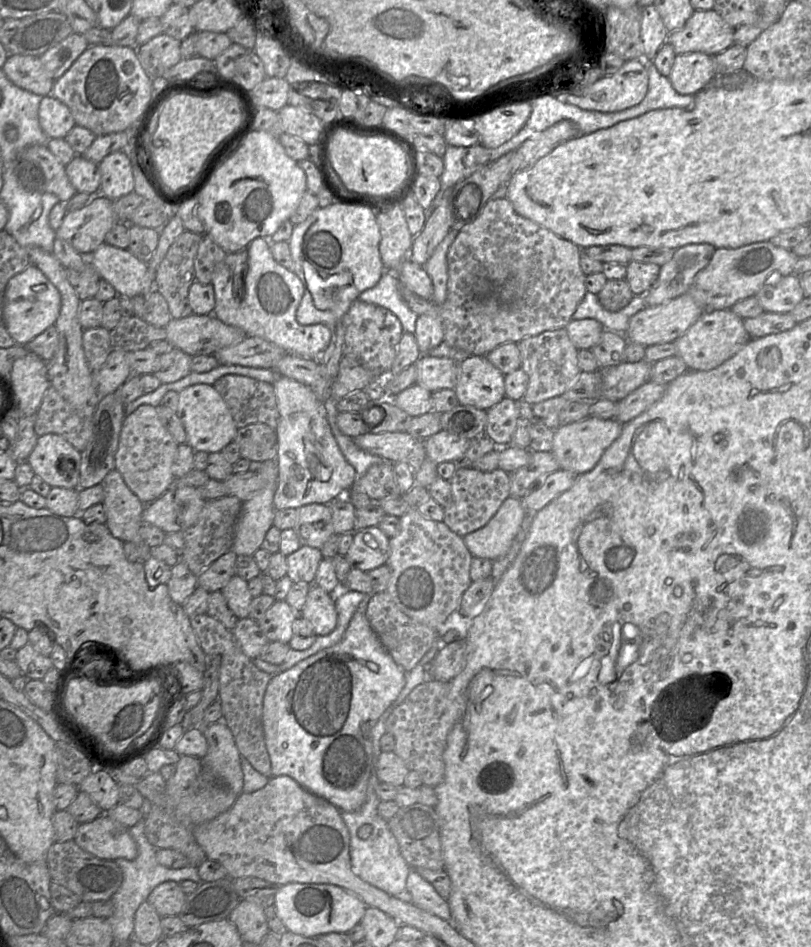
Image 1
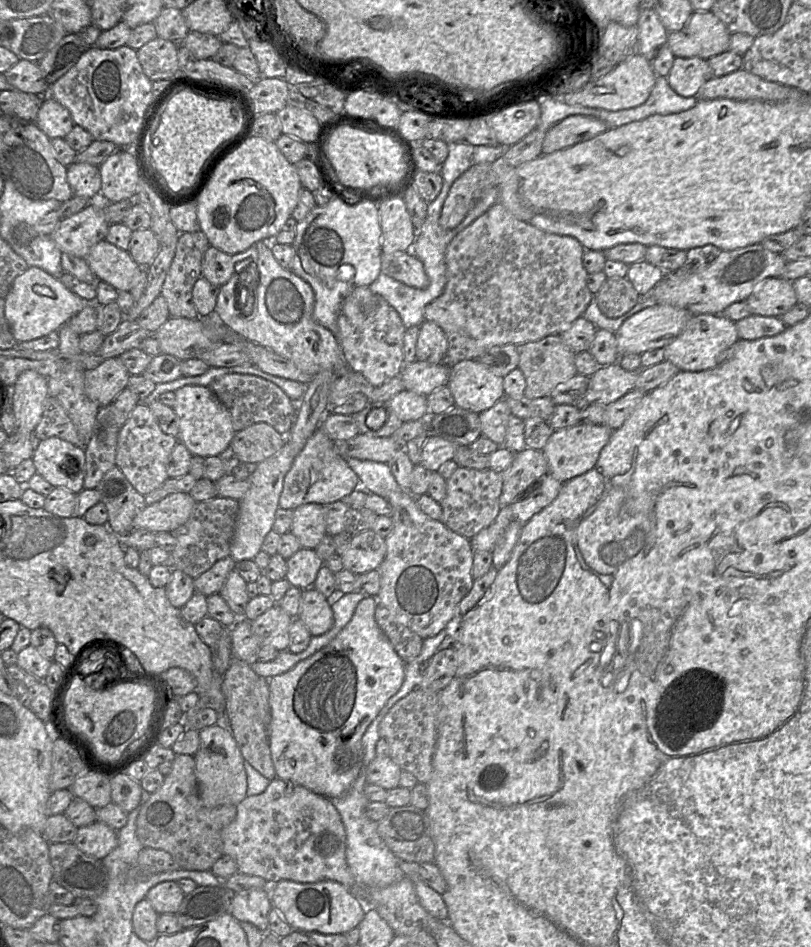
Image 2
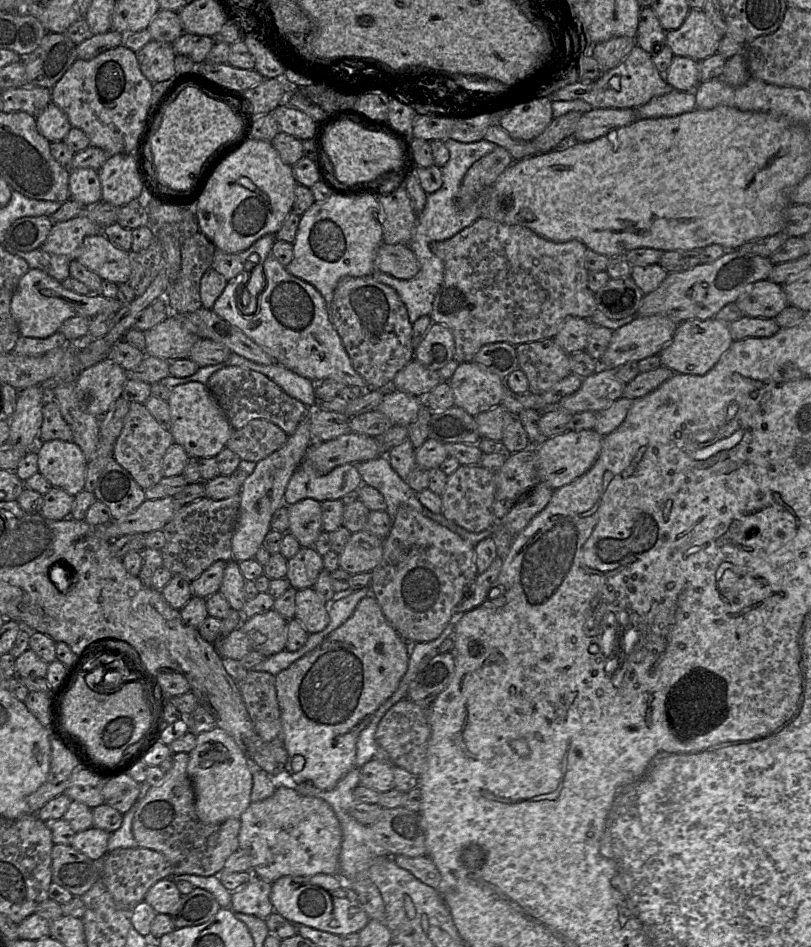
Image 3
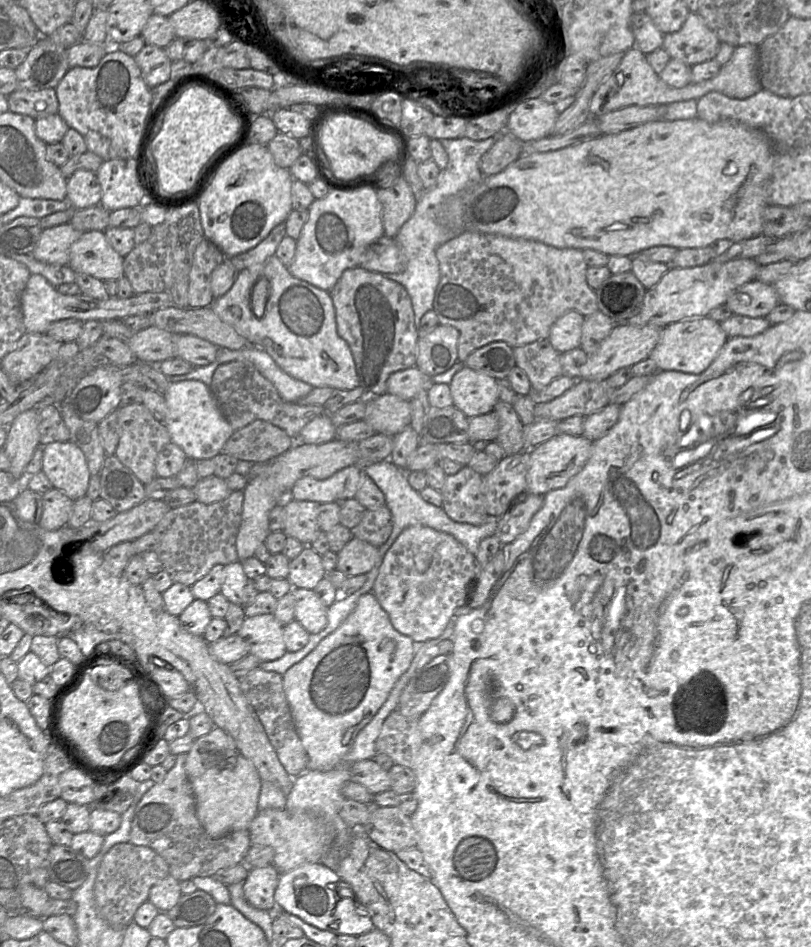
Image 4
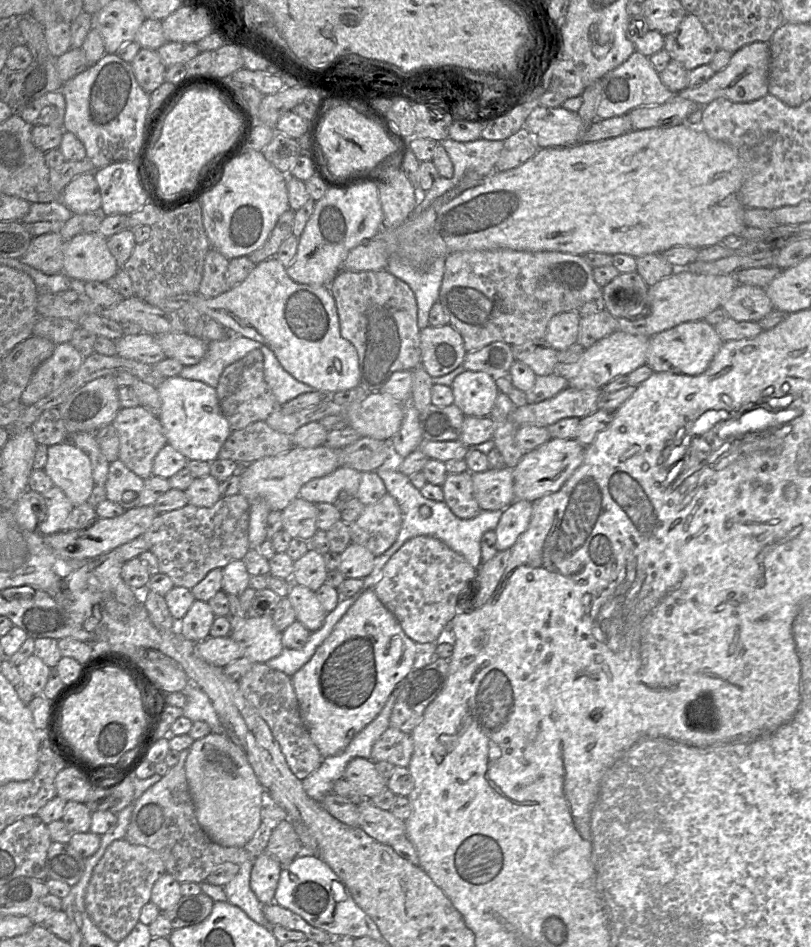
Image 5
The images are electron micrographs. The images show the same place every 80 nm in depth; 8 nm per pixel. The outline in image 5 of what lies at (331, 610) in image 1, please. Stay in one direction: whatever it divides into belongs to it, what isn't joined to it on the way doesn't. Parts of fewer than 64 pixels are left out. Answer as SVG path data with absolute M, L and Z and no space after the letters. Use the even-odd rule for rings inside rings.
M292 583L287 598L294 608L296 620L310 632L316 632L322 627L327 612L314 591Z

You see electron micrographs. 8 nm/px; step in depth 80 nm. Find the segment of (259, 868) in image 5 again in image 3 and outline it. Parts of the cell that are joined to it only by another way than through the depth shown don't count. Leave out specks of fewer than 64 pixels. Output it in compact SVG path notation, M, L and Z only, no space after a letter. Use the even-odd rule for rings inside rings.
M254 877L246 886L232 892L230 908L236 913L253 915L266 920L272 914L272 884Z

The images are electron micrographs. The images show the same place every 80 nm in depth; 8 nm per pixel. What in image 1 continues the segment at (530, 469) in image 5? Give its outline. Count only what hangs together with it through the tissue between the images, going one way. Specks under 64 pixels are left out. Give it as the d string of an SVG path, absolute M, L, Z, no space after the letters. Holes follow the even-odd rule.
M590 417L559 426L554 431L551 452L557 459L560 468L576 475L592 470L601 459L605 450L620 436L624 424L617 419Z

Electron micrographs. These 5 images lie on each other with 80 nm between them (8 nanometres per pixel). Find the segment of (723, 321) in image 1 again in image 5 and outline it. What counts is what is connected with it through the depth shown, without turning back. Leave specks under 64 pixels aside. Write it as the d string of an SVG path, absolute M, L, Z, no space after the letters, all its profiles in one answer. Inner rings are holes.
M706 321L684 322L650 337L646 364L653 372L699 375L708 368L722 344L723 340L714 326Z

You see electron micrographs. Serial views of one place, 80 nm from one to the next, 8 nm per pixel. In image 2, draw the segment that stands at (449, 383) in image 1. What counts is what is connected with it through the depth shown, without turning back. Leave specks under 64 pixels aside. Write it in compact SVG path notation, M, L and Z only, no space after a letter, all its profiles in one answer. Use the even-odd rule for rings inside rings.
M415 360L404 365L400 373L404 389L427 396L434 390L447 385L450 366L444 363L430 363Z

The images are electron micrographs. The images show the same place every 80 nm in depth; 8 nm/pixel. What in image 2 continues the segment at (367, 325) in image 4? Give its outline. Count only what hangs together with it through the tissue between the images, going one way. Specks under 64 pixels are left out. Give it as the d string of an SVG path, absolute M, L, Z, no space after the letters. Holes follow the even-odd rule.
M368 286L355 288L342 303L337 325L338 341L351 371L362 374L374 387L400 375L404 368L403 339L406 328L398 312L382 296L374 294Z

